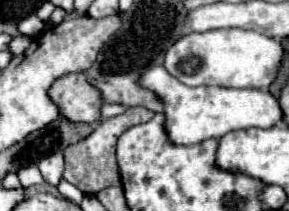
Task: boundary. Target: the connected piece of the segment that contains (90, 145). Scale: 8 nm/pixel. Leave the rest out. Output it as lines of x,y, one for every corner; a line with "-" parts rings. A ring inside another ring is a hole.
135,106
135,108
127,108
127,112
123,112
119,116
103,120
85,140
81,140
77,144
71,144
63,150
63,156
65,156
65,174
63,174
63,178
67,182
75,184
83,194
97,194
99,190
105,190
109,186
121,186
121,174
119,174
119,166
117,166
117,156
115,156
117,140
127,128
131,128
135,124
149,122
151,118
153,118
151,110

